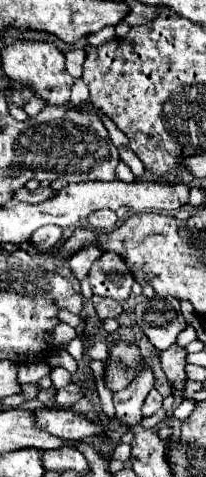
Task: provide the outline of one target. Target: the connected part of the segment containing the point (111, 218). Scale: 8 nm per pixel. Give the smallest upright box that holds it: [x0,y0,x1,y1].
[87,209,117,231]

